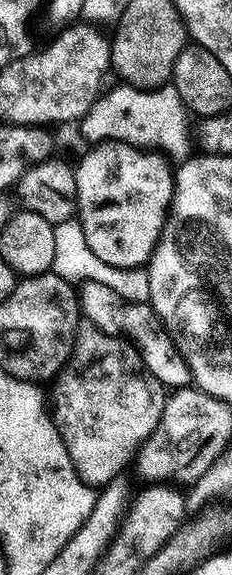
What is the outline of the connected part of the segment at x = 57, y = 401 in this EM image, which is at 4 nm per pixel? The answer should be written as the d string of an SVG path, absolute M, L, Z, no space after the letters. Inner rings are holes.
M87 323L77 328L72 342L72 353L60 372L55 375L51 385L50 412L54 427L58 435L62 435L62 443L78 475L93 487L108 485L115 477L125 472L123 469L127 465L129 468L133 464L141 445L158 425L166 400L165 385L154 379L154 375L150 375L131 341L104 333L98 327Z

